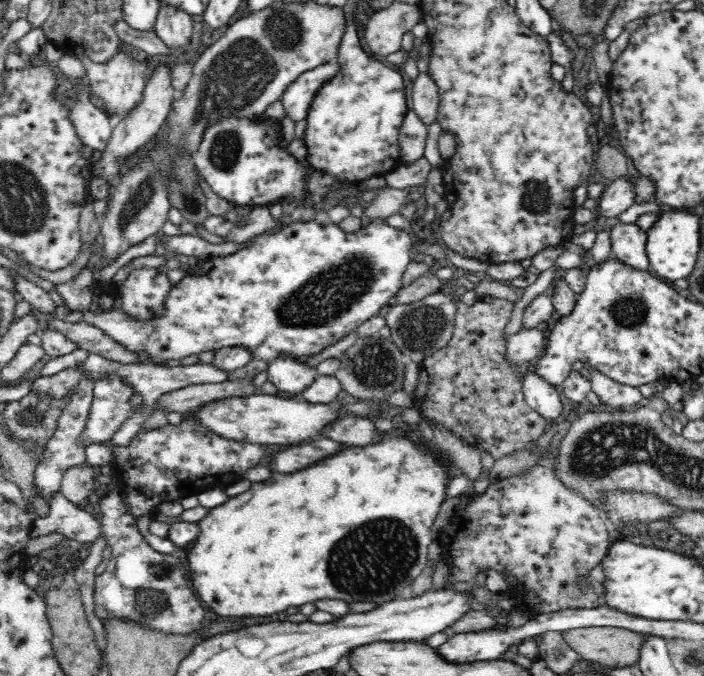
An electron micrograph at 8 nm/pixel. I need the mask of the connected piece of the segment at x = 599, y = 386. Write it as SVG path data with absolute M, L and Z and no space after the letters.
M589 368L592 376L592 391L598 396L598 409L616 411L628 410L643 399L638 387L620 384L610 380L593 368Z

